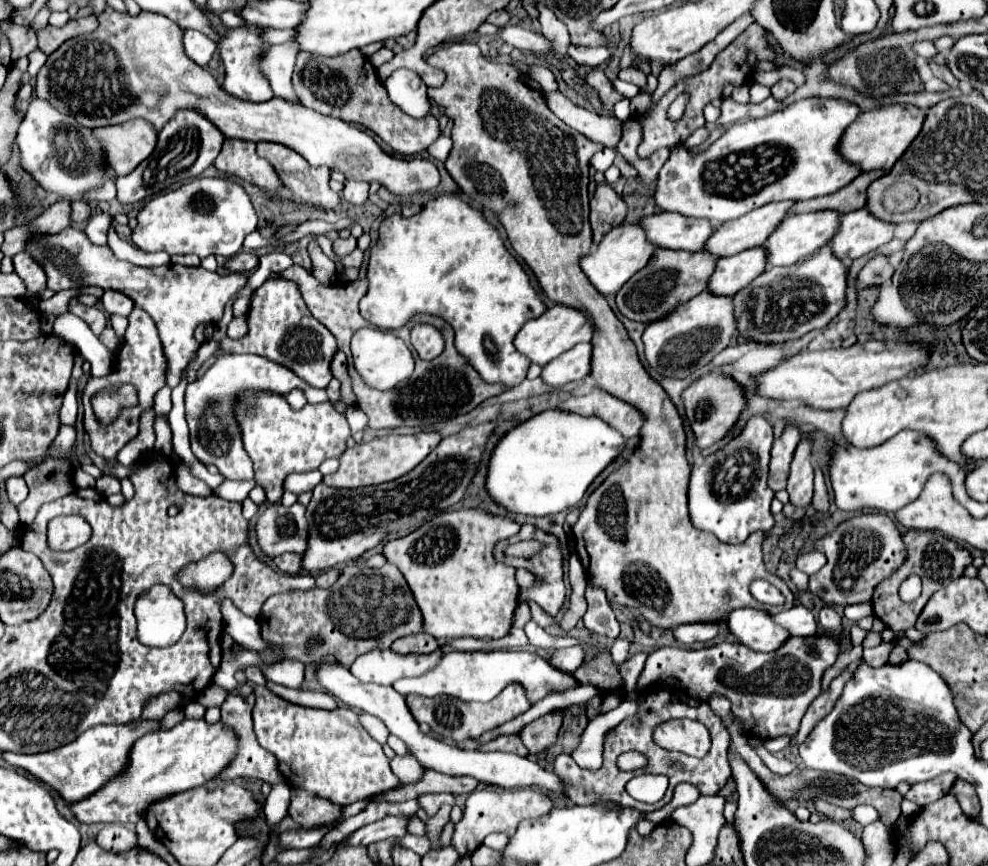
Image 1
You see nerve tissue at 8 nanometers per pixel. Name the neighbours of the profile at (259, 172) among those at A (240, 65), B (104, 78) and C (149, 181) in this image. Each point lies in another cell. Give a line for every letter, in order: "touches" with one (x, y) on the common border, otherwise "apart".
A: apart
B: touches (242, 139)
C: touches (220, 150)

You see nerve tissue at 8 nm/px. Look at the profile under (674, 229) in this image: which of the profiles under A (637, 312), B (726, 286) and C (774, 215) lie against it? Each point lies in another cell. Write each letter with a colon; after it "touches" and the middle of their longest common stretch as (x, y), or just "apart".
A: touches (680, 249)
B: apart
C: touches (708, 237)

